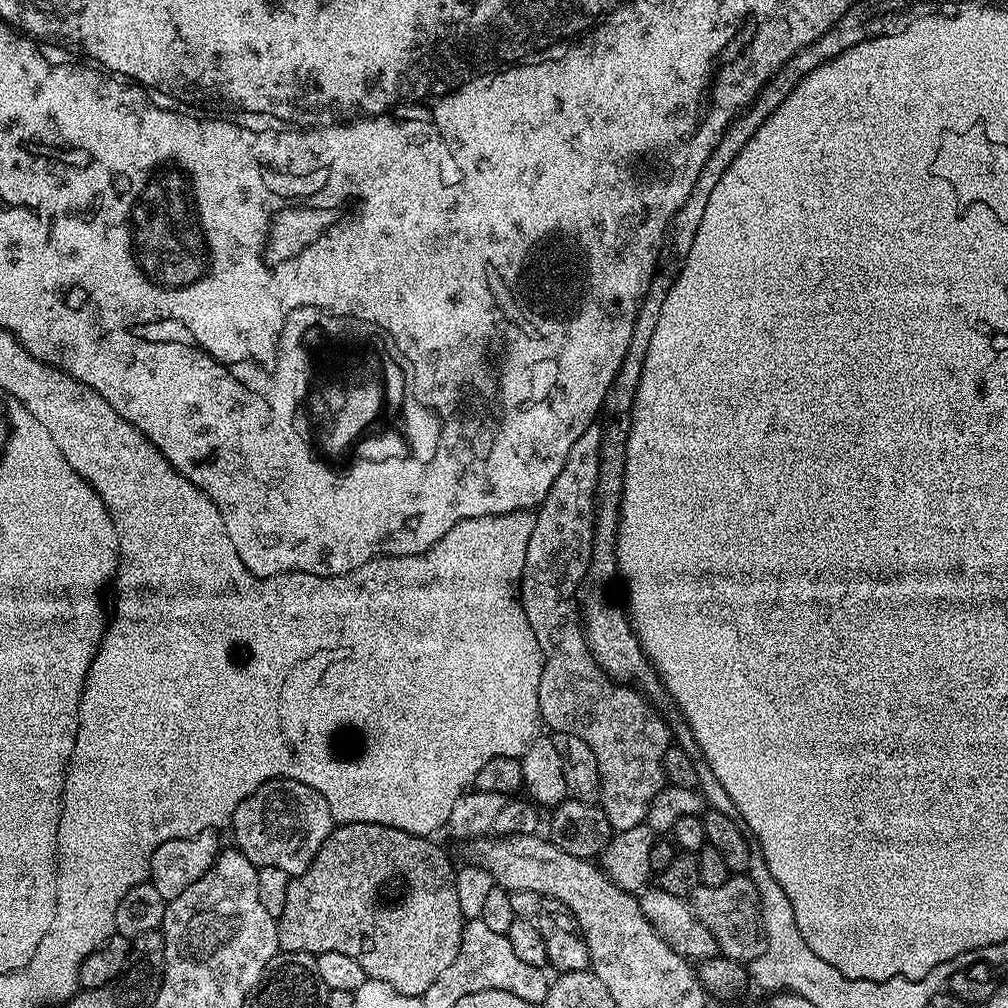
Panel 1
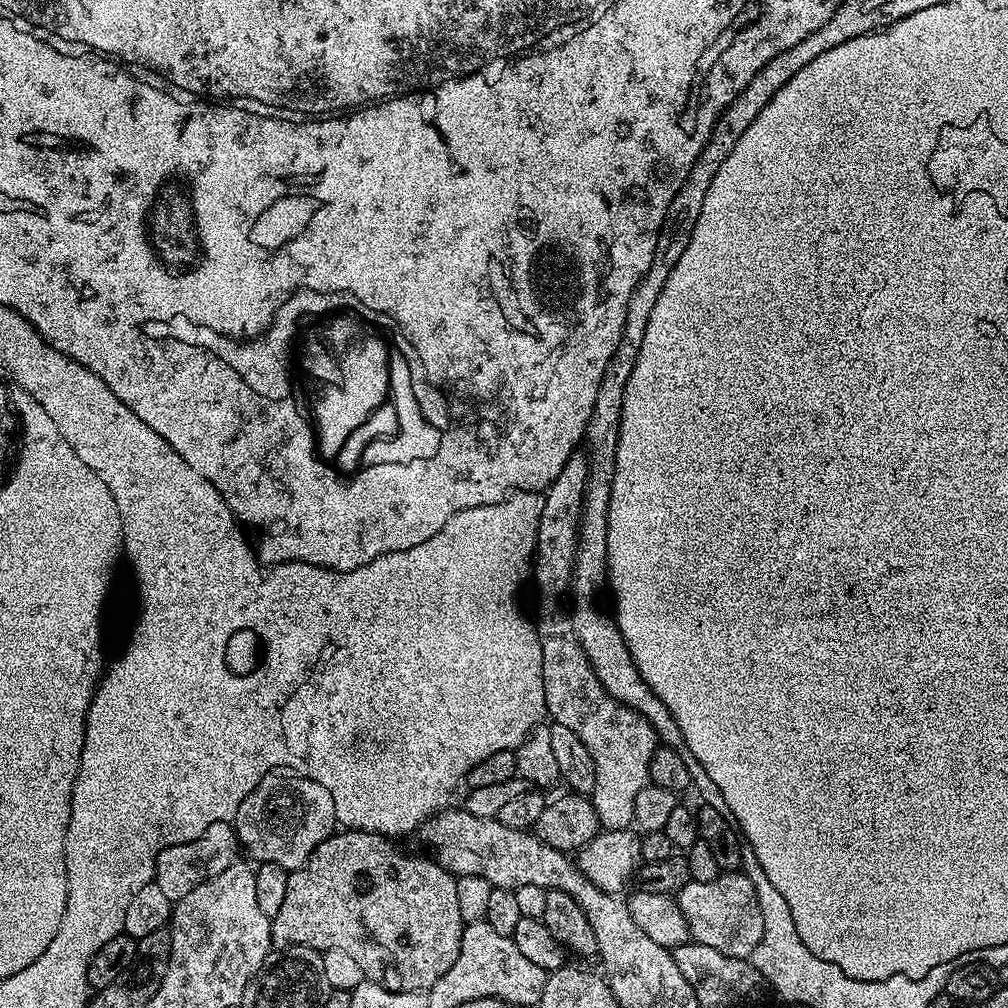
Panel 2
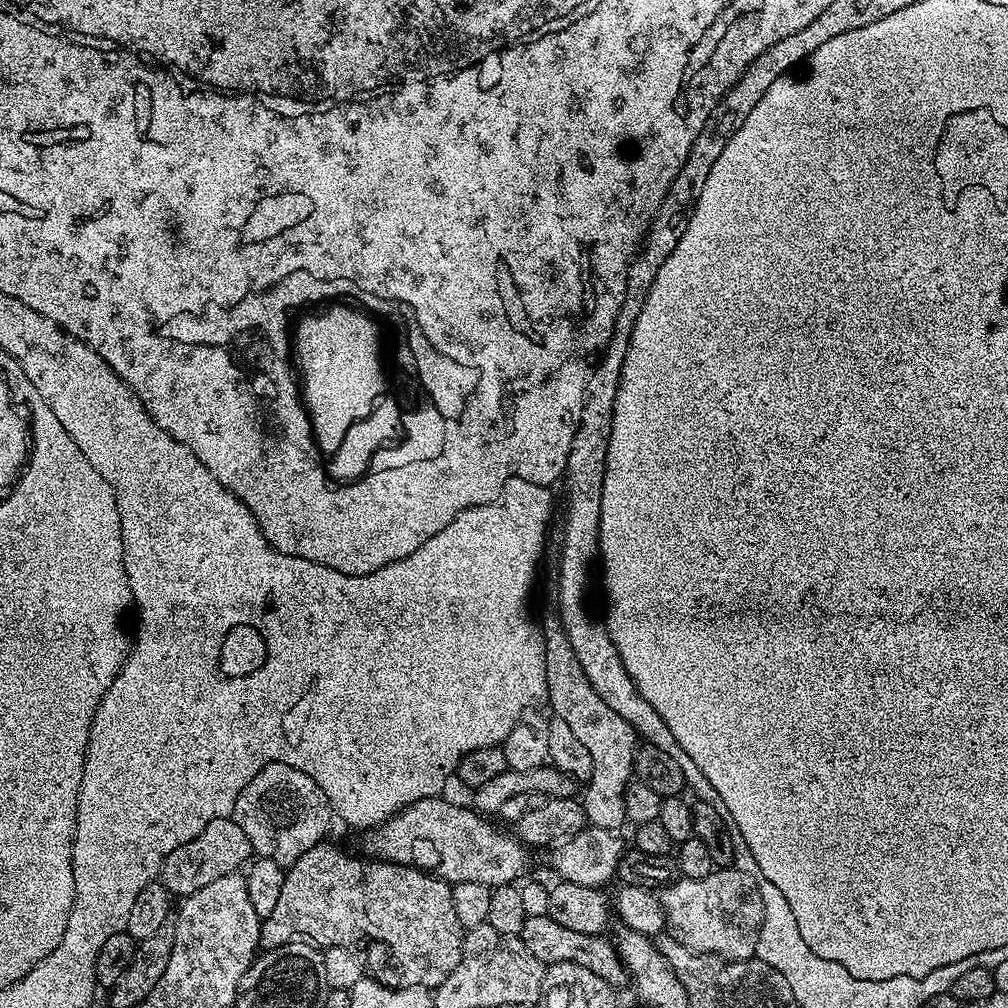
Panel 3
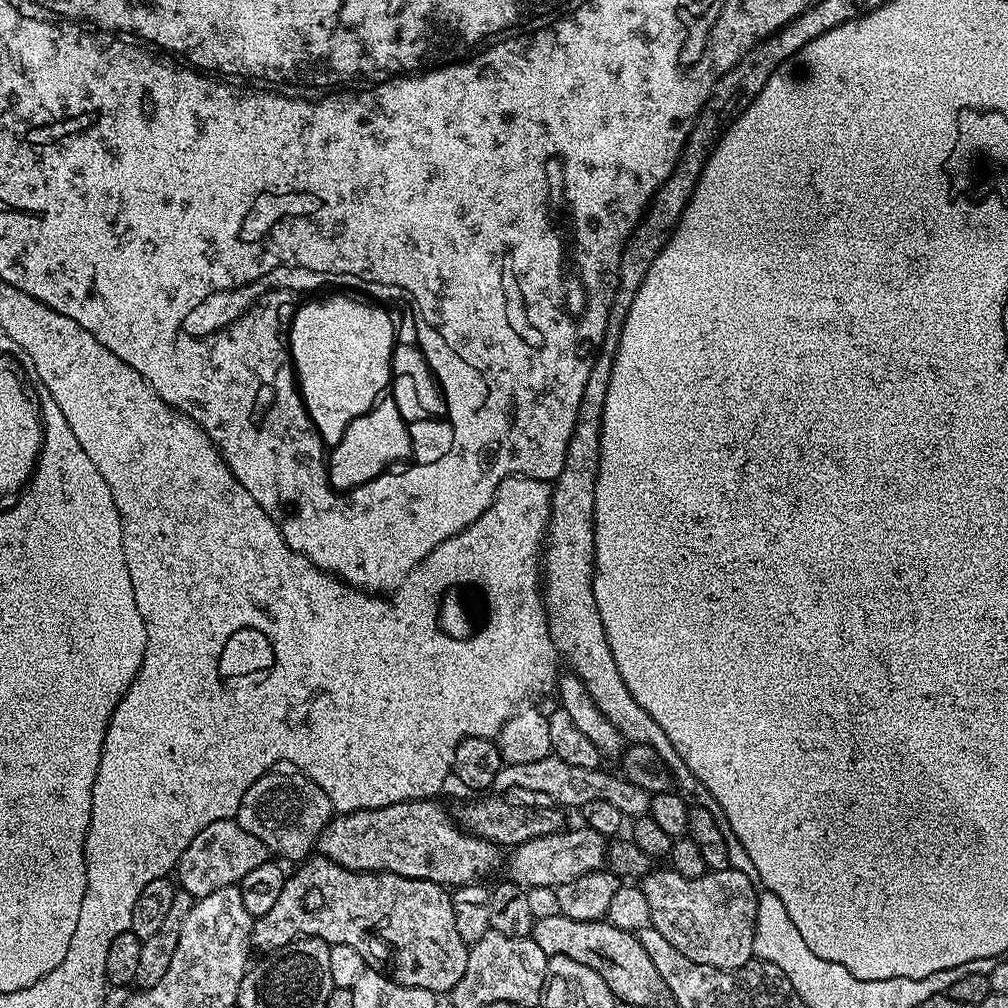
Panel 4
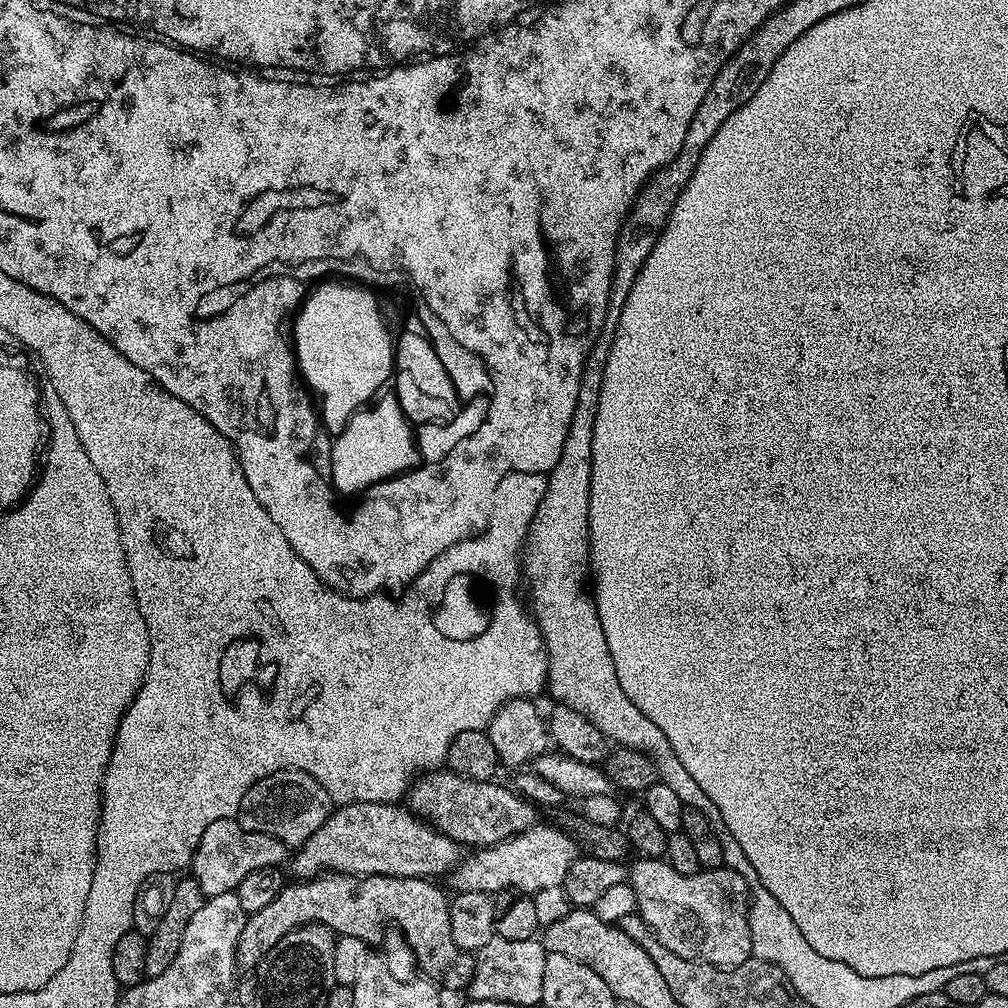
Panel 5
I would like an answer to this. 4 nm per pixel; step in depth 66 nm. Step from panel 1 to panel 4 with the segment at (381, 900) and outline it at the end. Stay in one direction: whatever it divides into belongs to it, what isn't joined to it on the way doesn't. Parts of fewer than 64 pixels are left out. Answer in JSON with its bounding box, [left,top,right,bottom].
[252,854,469,994]

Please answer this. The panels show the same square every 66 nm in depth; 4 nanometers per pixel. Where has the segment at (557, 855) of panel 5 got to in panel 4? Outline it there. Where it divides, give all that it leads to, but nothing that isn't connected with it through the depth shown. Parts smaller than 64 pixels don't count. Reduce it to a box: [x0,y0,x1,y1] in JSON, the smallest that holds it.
[508,827,606,889]

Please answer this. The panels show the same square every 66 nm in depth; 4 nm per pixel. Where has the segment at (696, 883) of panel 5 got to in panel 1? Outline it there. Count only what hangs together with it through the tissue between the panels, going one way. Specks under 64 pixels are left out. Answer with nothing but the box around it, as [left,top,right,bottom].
[690,874,764,962]

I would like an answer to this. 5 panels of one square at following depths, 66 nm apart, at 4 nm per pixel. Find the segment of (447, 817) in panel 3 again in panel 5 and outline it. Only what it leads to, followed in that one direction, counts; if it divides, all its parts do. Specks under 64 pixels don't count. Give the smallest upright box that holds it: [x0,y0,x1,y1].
[290,802,462,881]

